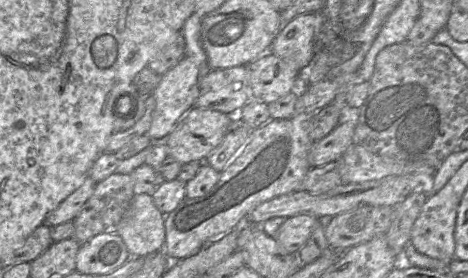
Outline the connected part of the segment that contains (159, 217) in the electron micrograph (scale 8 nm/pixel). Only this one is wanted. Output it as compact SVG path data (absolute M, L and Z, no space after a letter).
M134 195L116 232L124 241L131 258L146 257L163 250L164 221L165 215L156 207L152 196Z

